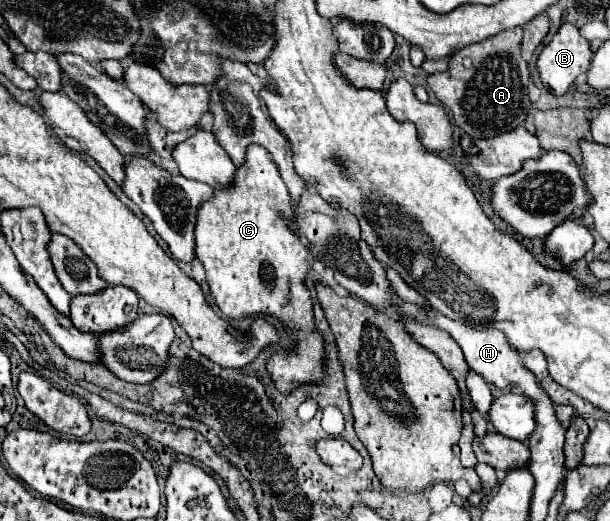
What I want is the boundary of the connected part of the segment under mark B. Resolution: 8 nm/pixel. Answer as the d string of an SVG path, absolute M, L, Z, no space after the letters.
M565 22L539 54L537 70L543 86L549 86L553 94L563 96L575 78L581 72L587 72L591 58L591 46L581 36L579 28Z

